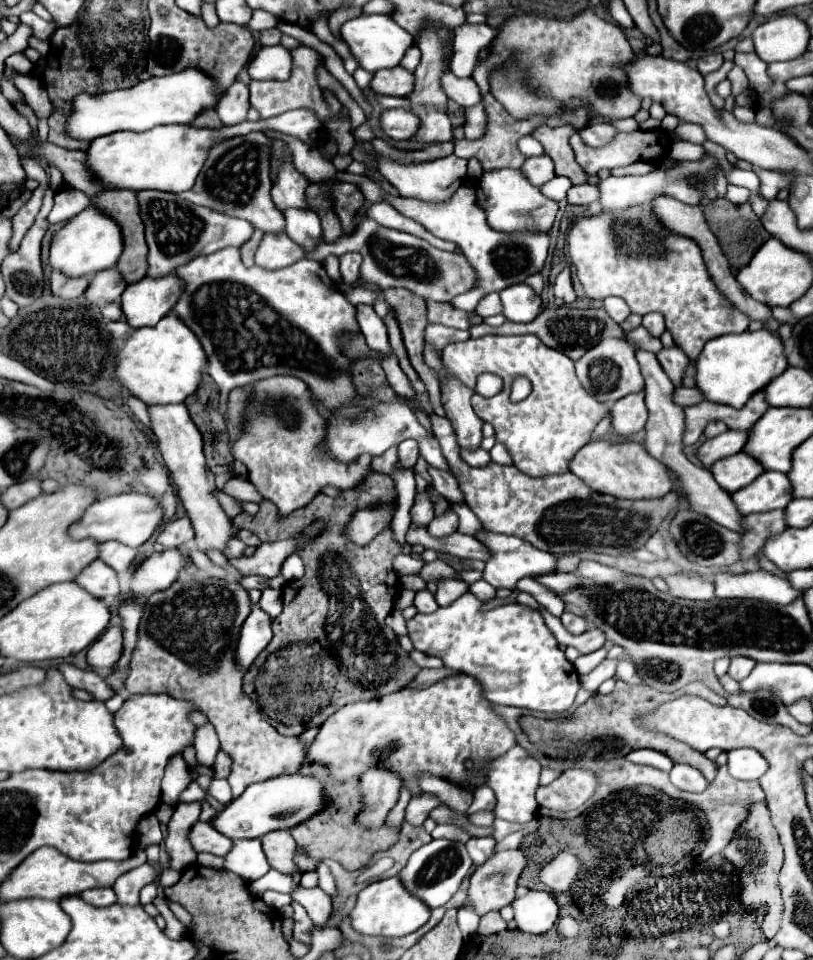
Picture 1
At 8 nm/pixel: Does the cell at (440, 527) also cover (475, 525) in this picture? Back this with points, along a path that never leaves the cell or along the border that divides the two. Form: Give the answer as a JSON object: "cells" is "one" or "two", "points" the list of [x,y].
{"cells":"two","points":[[449,508],[452,508],[452,511],[455,511],[458,515],[458,530]]}

